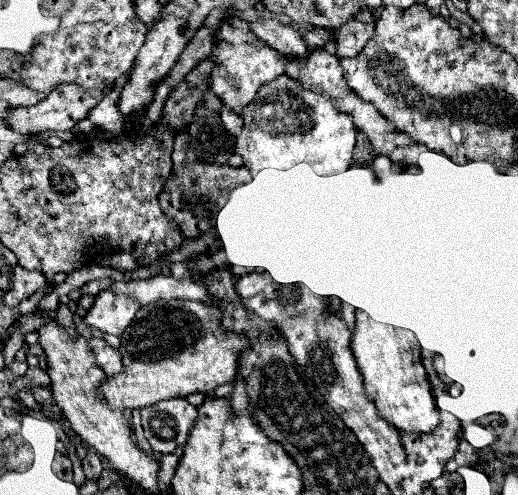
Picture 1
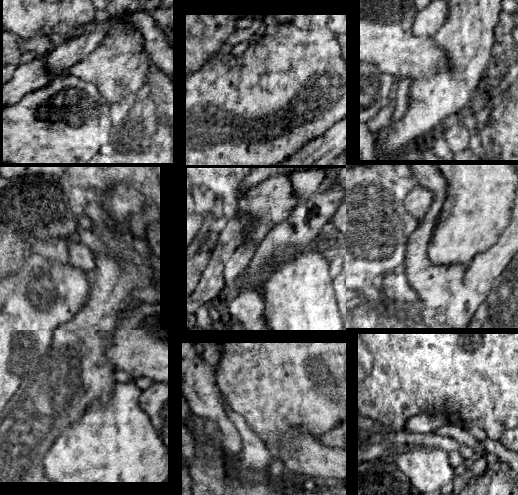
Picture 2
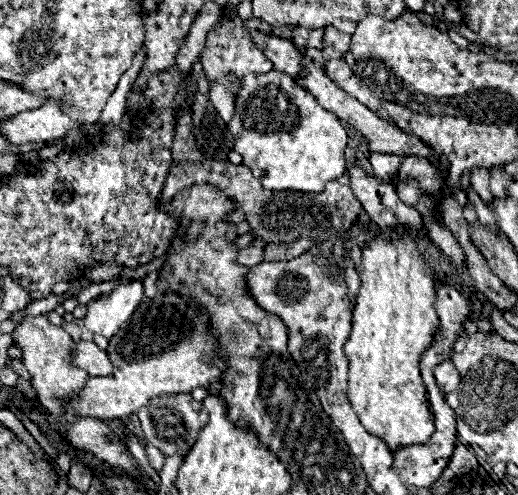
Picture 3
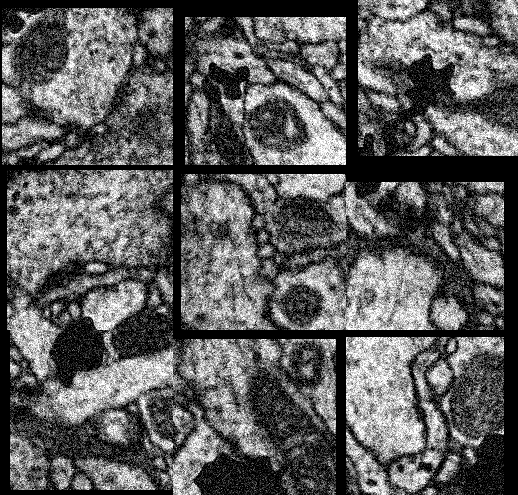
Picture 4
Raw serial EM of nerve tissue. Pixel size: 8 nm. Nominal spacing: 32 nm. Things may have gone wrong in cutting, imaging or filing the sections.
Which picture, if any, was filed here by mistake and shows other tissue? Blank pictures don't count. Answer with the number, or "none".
none

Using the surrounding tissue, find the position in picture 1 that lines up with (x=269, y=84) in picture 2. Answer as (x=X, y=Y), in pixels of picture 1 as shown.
(x=435, y=63)

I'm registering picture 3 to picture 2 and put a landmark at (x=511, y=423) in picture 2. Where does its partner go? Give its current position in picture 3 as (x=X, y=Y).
(x=25, y=281)

